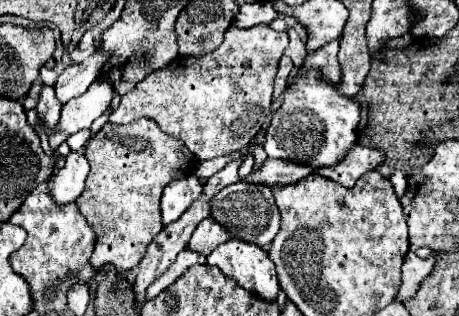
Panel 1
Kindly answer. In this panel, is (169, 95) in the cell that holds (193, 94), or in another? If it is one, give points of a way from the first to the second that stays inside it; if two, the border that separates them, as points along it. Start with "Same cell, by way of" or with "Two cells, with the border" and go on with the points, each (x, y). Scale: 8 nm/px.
Same cell, by way of (181, 93)

